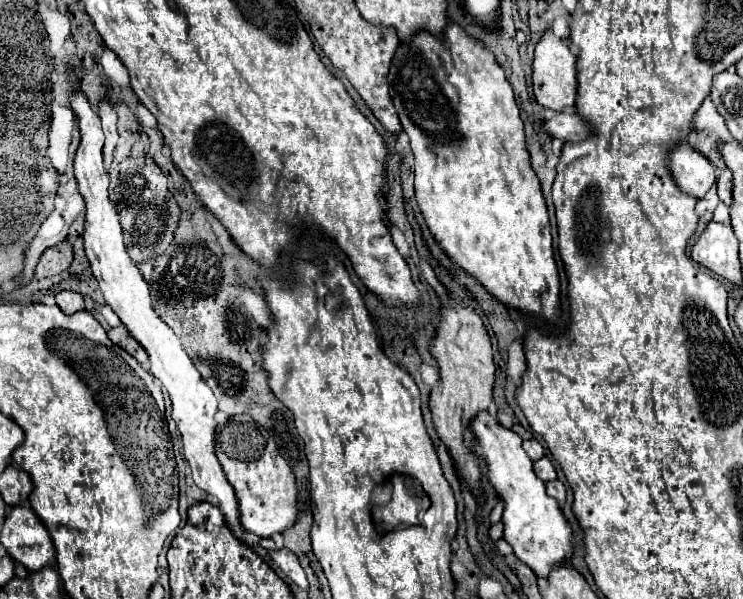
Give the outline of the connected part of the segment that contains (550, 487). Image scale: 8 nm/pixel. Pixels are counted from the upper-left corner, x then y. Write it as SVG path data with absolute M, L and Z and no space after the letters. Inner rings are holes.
M550 480L550 482L546 482L546 492L548 492L552 498L556 498L560 506L564 506L566 488L564 488L564 484L562 484L560 480Z

